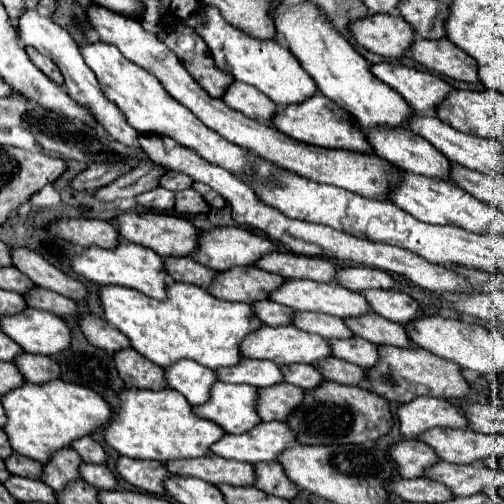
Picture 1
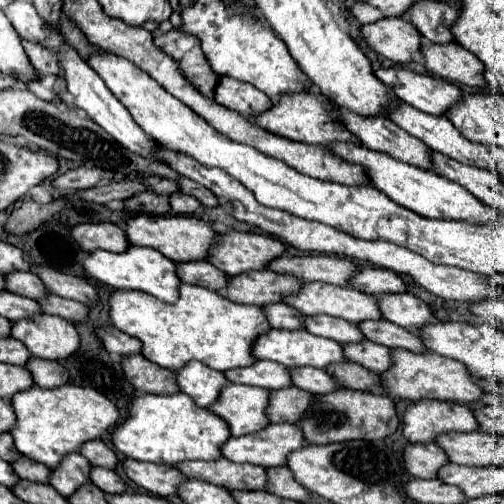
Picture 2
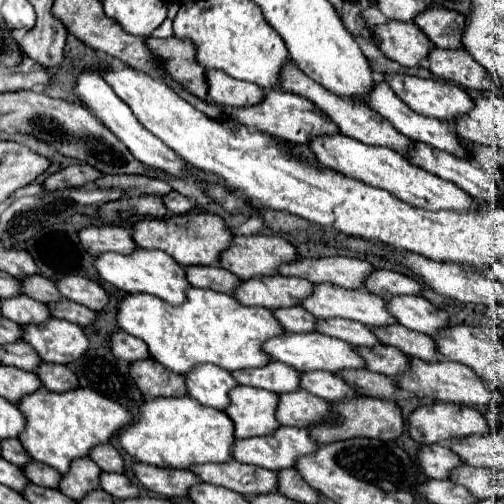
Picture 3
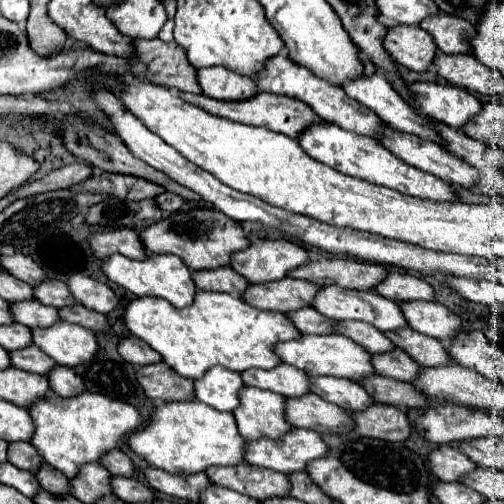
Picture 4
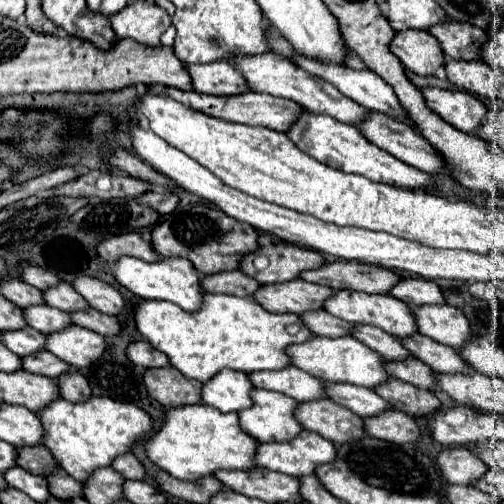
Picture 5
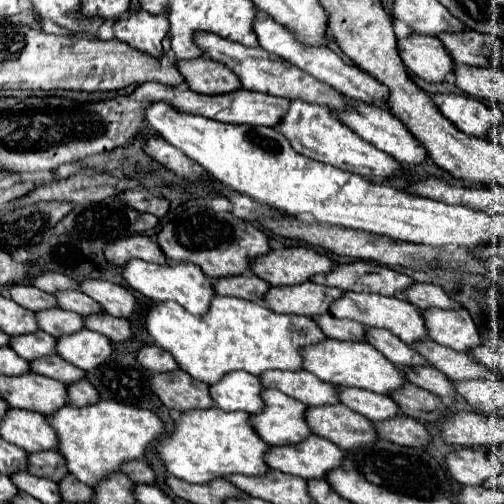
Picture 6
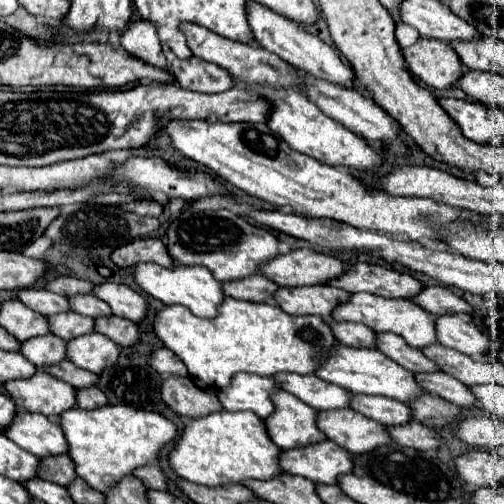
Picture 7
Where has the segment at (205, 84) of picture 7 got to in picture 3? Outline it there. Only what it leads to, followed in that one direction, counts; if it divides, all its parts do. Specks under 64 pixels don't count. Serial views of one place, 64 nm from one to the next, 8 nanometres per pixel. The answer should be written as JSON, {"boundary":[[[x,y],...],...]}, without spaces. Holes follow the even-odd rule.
{"boundary":[[[206,70],[208,98],[222,106],[254,106],[264,98],[260,86],[236,80],[220,70]]]}

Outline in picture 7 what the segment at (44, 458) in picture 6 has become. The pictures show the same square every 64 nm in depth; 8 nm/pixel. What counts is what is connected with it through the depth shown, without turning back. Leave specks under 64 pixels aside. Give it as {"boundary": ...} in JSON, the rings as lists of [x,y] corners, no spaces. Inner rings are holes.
{"boundary":[[[52,456],[52,458],[40,460],[40,478],[68,486],[70,480],[76,480],[78,476],[70,456]]]}

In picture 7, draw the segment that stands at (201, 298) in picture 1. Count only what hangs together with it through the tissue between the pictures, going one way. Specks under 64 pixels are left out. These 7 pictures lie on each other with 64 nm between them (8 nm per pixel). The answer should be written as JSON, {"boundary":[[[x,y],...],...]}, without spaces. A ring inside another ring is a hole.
{"boundary":[[[224,298],[218,316],[212,320],[192,316],[192,312],[188,312],[184,306],[166,306],[154,318],[154,332],[164,342],[164,346],[186,364],[192,378],[218,390],[226,388],[232,382],[232,376],[238,372],[250,372],[258,376],[276,376],[280,372],[316,374],[318,364],[324,364],[328,354],[332,354],[338,346],[332,328],[320,316],[292,316],[278,306],[242,302],[236,298]]]}

